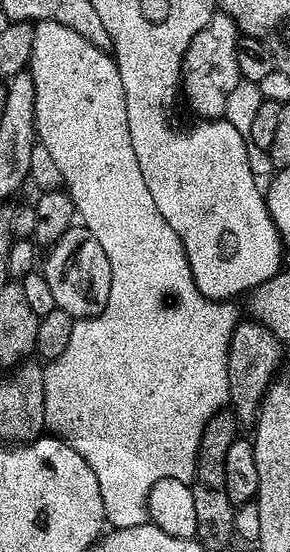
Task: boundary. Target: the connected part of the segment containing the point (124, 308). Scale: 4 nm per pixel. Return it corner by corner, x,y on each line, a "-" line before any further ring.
38,21
33,33
33,53
29,70
33,77
35,90
35,133
38,142
49,149
57,169
61,169
61,177
65,190
75,202
75,209
82,226
87,228
93,237
105,249
105,257
109,257
111,270
111,288
109,301
105,309
96,319
76,319
73,325
73,334
69,336
69,346
61,357
50,360
46,364
43,376
45,377
45,417
46,430
50,434
63,439
93,469
93,477
97,477
97,489
101,489
103,502
103,518
112,528
133,529
137,525
148,522
147,494
162,479
176,479
190,484
195,477
195,462
199,456
199,446
205,425
218,411
224,410
229,399
229,341
237,322
235,303
231,301
212,301
199,292
193,281
193,273
189,269
187,254
183,248
181,237
169,229
169,221
161,217
153,196
149,193
149,185
145,185
145,177
141,177
141,165
137,165
137,153
133,153
133,137
129,137
129,117
125,113
125,89
121,85
121,73
114,58
104,48
93,45
81,37
81,33
73,33
69,25
61,25
57,21

